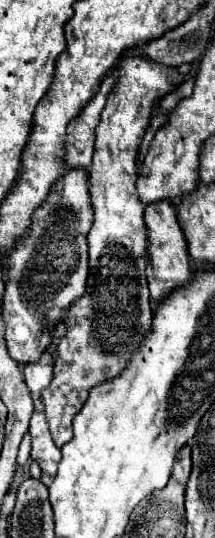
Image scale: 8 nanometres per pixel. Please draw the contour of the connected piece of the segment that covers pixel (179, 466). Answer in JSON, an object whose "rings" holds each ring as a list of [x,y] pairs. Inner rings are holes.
{"rings":[[[185,446],[177,456],[177,462],[175,462],[175,468],[173,468],[173,478],[179,484],[187,484],[189,474],[191,474],[191,448]]]}

